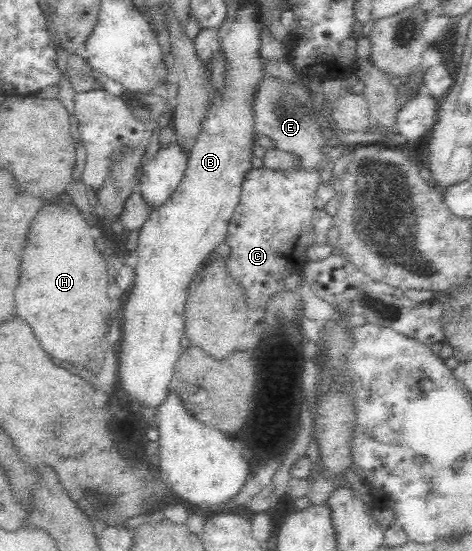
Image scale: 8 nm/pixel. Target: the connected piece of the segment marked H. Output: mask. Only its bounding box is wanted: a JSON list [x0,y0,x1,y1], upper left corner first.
[16,202,115,370]

